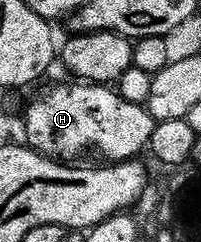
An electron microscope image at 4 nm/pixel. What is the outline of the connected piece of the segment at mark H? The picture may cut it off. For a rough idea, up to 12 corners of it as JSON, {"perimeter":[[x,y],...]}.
{"perimeter":[[106,84],[27,104],[25,145],[134,160],[155,120]]}

